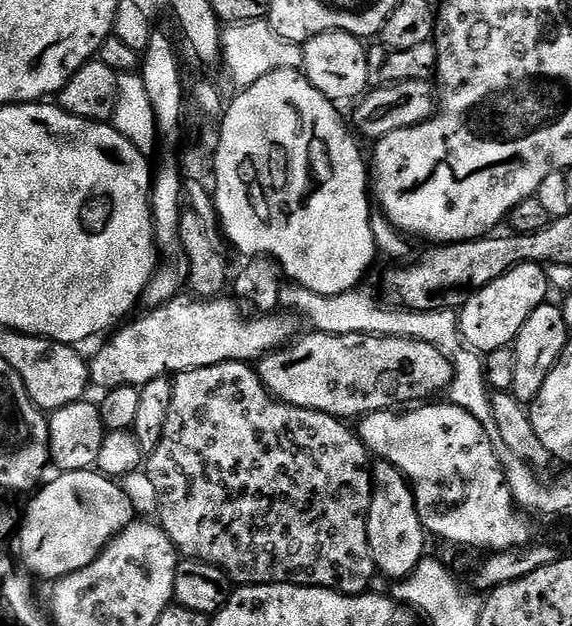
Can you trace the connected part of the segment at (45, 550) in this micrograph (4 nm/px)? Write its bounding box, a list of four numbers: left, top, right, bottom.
[17,470,135,582]

